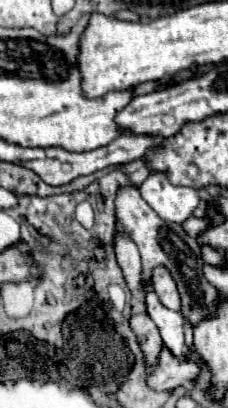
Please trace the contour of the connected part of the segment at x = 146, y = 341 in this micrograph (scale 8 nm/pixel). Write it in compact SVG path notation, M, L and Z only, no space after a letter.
M136 313L136 315L130 317L130 327L138 335L138 341L142 345L144 361L146 361L148 369L156 367L156 359L158 359L160 351L164 349L164 343L160 339L160 333L158 333L154 321L146 313Z

